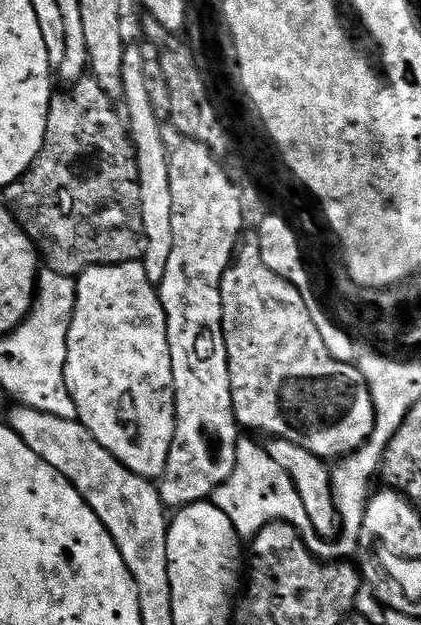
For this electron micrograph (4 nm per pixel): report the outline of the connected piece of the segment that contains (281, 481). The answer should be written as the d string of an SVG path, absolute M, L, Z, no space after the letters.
M252 438L241 439L236 446L236 465L230 474L230 478L218 490L213 492L210 500L230 518L234 530L242 538L251 538L266 525L273 524L275 520L281 520L283 524L294 526L297 534L303 538L304 544L314 555L321 560L331 561L336 552L336 544L323 540L314 530L306 514L306 506L302 506L302 498L298 498L298 490L294 490L294 482L274 458L270 458L267 447L263 443L255 444Z

